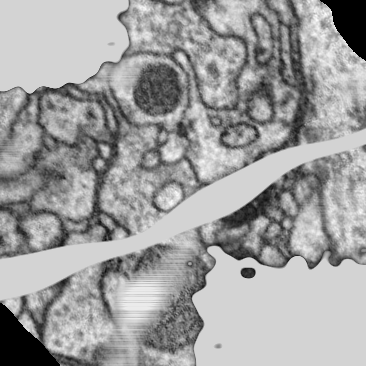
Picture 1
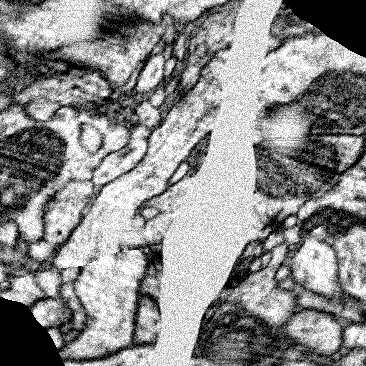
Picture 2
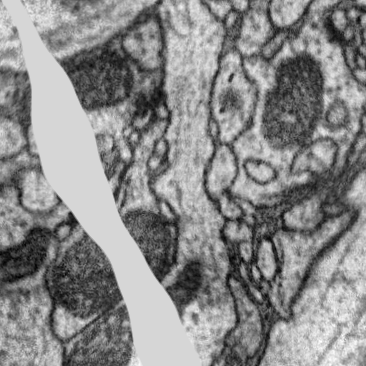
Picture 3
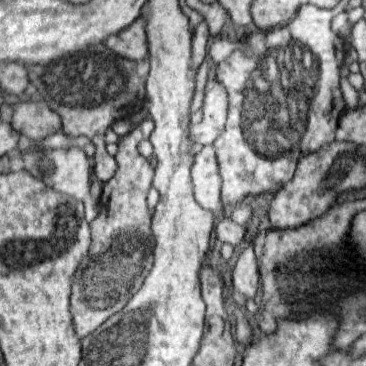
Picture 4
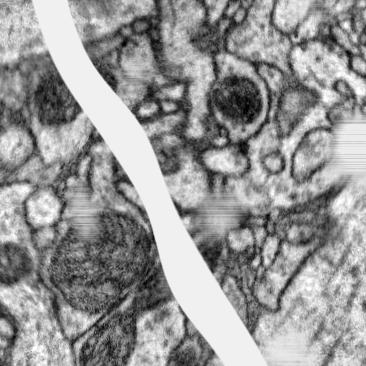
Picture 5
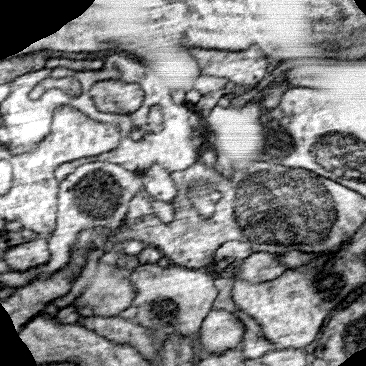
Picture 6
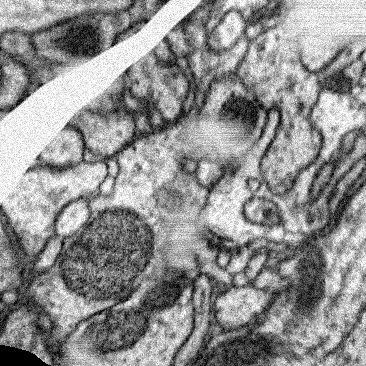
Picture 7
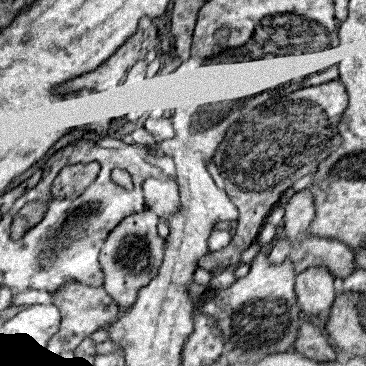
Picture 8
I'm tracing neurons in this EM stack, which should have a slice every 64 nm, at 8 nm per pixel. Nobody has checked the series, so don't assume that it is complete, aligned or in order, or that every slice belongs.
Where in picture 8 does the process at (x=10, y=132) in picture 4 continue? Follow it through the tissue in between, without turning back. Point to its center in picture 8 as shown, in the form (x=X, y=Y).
(x=362, y=281)

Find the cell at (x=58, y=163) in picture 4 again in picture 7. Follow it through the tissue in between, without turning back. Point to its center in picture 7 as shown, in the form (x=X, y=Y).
(x=73, y=218)

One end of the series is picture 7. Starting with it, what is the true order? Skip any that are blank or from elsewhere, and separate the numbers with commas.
7, 1, 6, 5, 8, 3, 2, 4

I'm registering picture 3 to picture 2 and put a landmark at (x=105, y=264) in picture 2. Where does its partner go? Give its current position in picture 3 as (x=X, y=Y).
(x=196, y=61)

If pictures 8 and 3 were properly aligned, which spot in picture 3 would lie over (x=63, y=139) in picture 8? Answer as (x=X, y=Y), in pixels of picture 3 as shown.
(x=335, y=192)

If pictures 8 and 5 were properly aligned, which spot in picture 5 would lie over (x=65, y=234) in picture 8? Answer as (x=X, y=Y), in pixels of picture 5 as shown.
(x=300, y=102)

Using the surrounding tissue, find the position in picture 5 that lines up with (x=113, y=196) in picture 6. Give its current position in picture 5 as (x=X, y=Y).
(x=230, y=113)

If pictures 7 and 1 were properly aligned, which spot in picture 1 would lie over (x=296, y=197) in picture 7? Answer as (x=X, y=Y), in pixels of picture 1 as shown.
(x=259, y=102)

